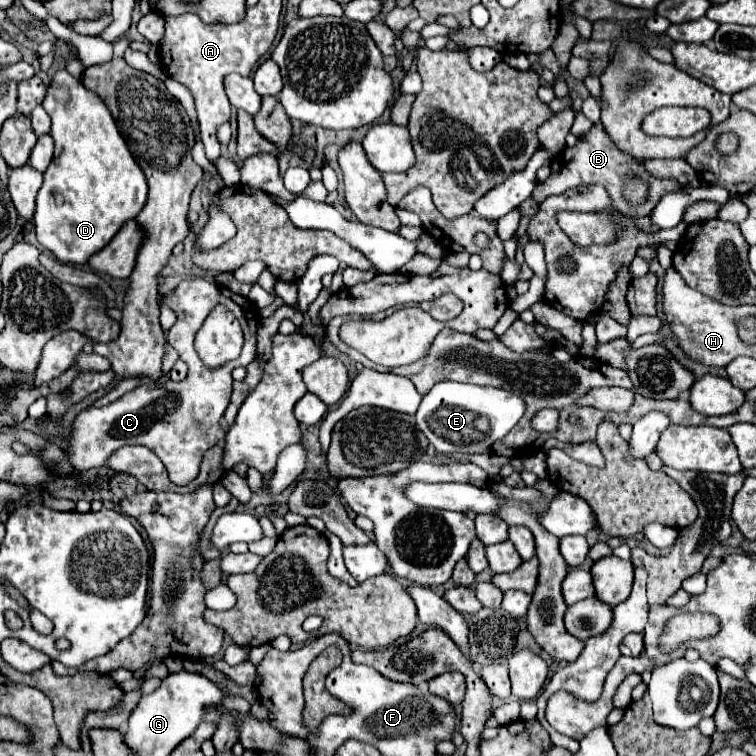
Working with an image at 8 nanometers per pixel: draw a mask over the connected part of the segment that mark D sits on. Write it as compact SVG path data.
M65 69L55 73L47 89L43 107L51 117L51 137L55 146L53 160L45 171L45 181L37 195L37 209L33 217L37 239L59 261L85 265L91 255L101 251L113 239L123 223L139 215L147 201L147 181L141 167L131 157L123 137L119 135L105 103L95 93L89 93Z

